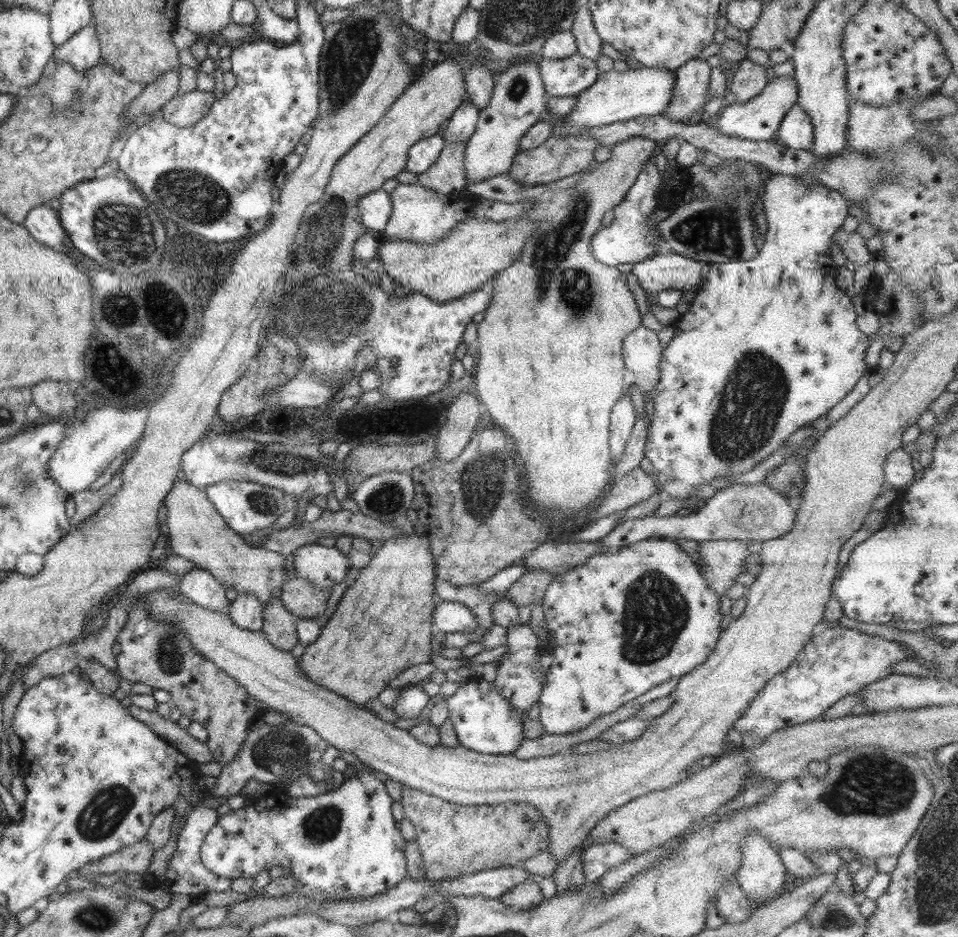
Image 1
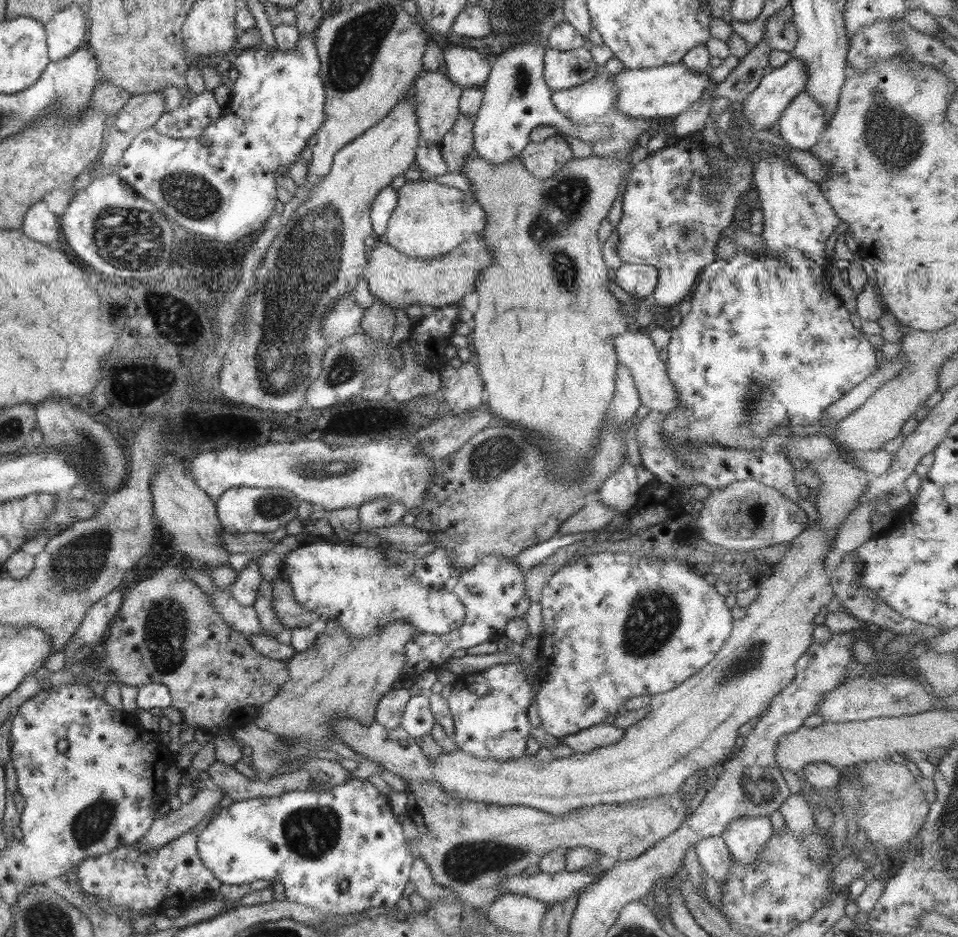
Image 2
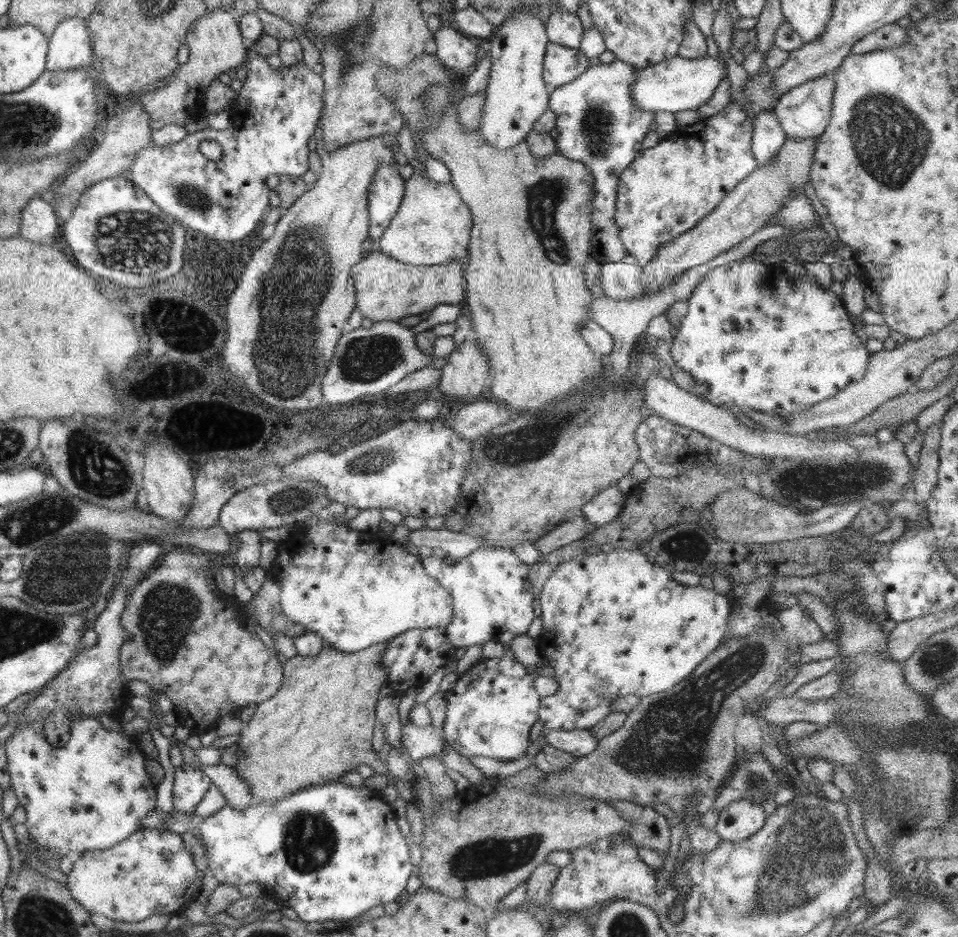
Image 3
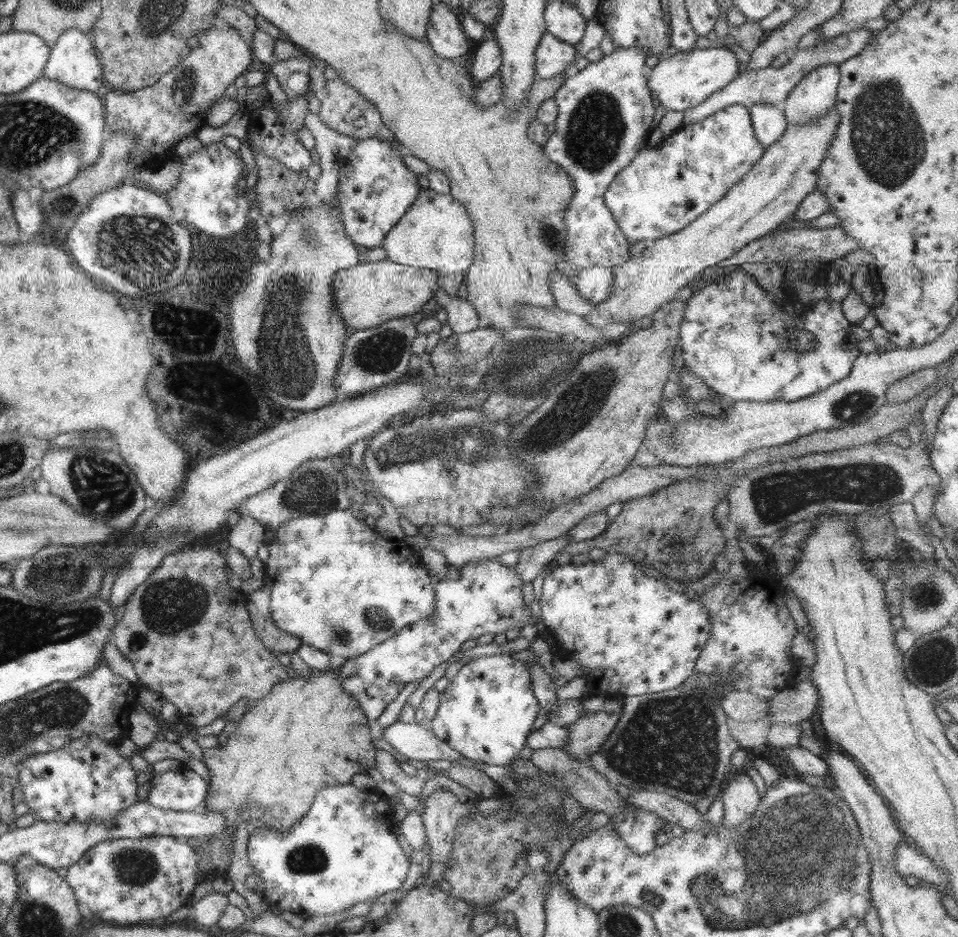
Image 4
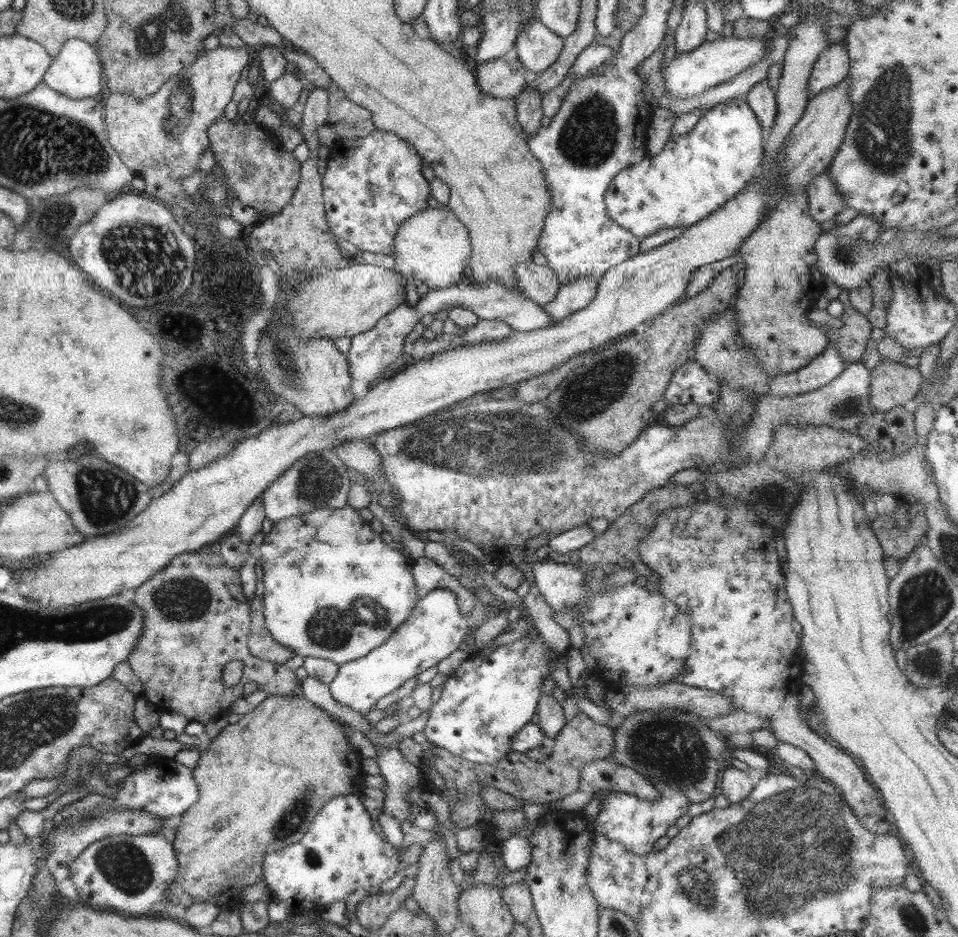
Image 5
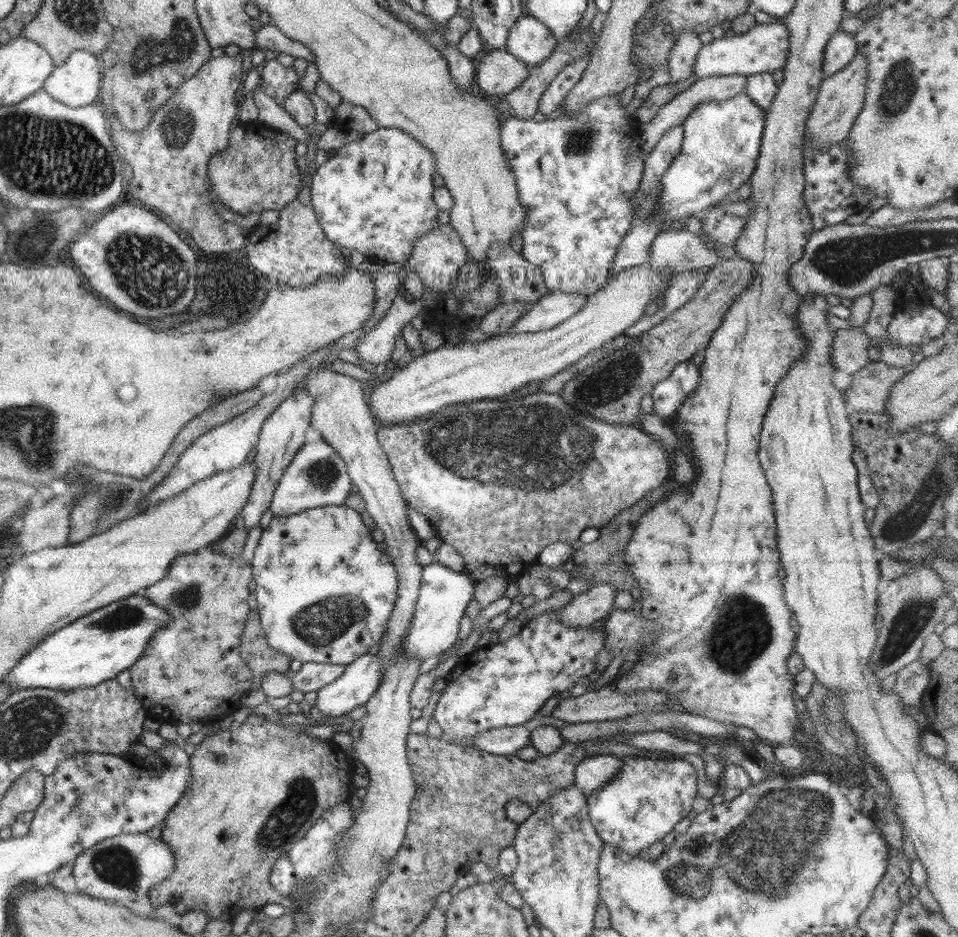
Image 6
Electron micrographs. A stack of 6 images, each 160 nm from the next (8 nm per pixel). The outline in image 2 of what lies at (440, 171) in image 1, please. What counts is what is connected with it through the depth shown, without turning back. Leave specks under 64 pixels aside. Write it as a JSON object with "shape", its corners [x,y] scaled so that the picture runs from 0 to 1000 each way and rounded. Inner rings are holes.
{"shape":[[[480,121],[476,130],[472,133],[472,137],[461,146],[461,149],[457,153],[463,173],[469,177],[469,184],[483,184],[483,175],[489,173],[489,169],[493,169],[496,165],[495,148],[494,148],[494,130],[496,124],[486,124]]]}

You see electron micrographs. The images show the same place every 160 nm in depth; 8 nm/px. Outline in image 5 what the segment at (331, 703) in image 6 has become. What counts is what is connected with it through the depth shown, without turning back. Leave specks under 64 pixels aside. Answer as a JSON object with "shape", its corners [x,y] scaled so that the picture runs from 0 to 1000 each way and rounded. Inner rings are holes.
{"shape":[[[454,628],[439,638],[432,648],[430,655],[425,660],[424,664],[420,665],[406,680],[401,687],[396,692],[390,692],[384,699],[366,704],[354,710],[352,720],[343,730],[342,735],[349,747],[352,747],[359,753],[364,753],[372,760],[386,760],[389,753],[397,745],[405,743],[407,739],[411,739],[413,734],[418,734],[427,724],[434,723],[435,719],[443,717],[443,714],[455,712],[457,707],[463,704],[468,699],[478,694],[484,688],[484,681],[492,671],[497,671],[510,661],[507,658],[507,650],[505,647],[510,645],[503,644],[496,647],[491,658],[482,658],[477,646],[477,640],[474,640],[474,633],[471,630],[463,628]]]}

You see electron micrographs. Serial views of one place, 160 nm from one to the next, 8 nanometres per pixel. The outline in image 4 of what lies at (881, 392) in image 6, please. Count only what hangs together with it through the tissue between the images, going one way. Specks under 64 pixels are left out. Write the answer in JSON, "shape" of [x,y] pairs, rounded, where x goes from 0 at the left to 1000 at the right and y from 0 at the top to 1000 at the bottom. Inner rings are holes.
{"shape":[[[972,392],[958,397],[955,396],[954,399],[946,401],[942,406],[935,406],[931,412],[927,412],[926,429],[935,431],[948,428],[977,409],[978,403],[979,396]]]}

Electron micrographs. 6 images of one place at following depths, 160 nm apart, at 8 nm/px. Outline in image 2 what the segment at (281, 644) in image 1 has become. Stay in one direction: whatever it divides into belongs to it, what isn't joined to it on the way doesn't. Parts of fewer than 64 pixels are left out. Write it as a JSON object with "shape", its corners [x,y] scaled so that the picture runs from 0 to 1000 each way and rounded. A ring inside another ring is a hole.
{"shape":[[[272,618],[269,636],[265,645],[266,652],[268,653],[268,658],[275,670],[275,674],[278,674],[278,678],[292,681],[291,683],[299,682],[302,677],[302,671],[290,662],[286,653],[284,631],[285,624],[279,619]]]}

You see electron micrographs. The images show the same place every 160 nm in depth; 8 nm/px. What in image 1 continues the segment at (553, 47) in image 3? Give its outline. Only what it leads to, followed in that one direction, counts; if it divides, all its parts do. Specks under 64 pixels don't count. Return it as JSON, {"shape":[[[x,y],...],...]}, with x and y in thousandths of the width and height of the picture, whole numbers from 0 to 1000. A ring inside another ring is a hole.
{"shape":[[[602,55],[585,64],[570,61],[562,66],[569,97],[577,104],[594,104],[616,94],[626,76],[622,65]]]}

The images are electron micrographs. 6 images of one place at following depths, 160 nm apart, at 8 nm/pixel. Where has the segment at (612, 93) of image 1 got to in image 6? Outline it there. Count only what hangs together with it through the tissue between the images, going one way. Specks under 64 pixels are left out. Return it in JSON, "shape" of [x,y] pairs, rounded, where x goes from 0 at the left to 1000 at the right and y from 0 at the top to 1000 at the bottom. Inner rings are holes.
{"shape":[[[810,19],[804,26],[790,26],[778,35],[771,35],[765,39],[743,42],[743,45],[733,48],[727,59],[723,79],[734,84],[738,81],[769,80],[779,83],[791,78],[807,78],[808,75],[820,70],[825,51],[824,34],[815,19]]]}

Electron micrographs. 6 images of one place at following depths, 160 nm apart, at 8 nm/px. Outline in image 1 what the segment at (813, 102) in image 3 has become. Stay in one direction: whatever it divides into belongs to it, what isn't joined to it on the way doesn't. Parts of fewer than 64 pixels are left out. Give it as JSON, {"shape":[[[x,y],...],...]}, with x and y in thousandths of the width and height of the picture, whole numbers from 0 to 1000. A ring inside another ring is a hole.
{"shape":[[[832,111],[829,112],[814,129],[810,149],[823,158],[846,161],[850,152],[850,136],[846,124]]]}

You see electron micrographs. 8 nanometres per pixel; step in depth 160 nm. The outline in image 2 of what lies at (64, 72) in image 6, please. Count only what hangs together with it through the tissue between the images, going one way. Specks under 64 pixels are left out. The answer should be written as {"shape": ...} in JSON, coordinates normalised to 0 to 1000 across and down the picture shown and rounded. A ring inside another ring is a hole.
{"shape":[[[73,4],[47,27],[50,60],[54,66],[73,60],[90,46],[92,15],[85,7],[84,4]]]}

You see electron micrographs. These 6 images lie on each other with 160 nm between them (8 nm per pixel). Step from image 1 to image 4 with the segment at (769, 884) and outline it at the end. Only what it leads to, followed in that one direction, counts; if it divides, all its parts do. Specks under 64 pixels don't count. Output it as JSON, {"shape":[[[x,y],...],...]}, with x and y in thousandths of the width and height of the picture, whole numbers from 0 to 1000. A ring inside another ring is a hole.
{"shape":[[[777,822],[768,823],[761,830],[751,851],[755,854],[758,885],[769,883],[784,872],[794,853],[789,838]]]}

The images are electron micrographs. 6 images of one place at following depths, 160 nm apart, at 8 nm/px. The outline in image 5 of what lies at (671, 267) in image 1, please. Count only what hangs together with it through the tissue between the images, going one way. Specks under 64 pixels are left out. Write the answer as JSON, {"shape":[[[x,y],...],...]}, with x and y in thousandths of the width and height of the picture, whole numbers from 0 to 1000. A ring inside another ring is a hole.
{"shape":[[[617,295],[587,303],[580,316],[567,330],[577,339],[577,344],[591,339],[598,333],[610,329],[622,316],[625,300]]]}

